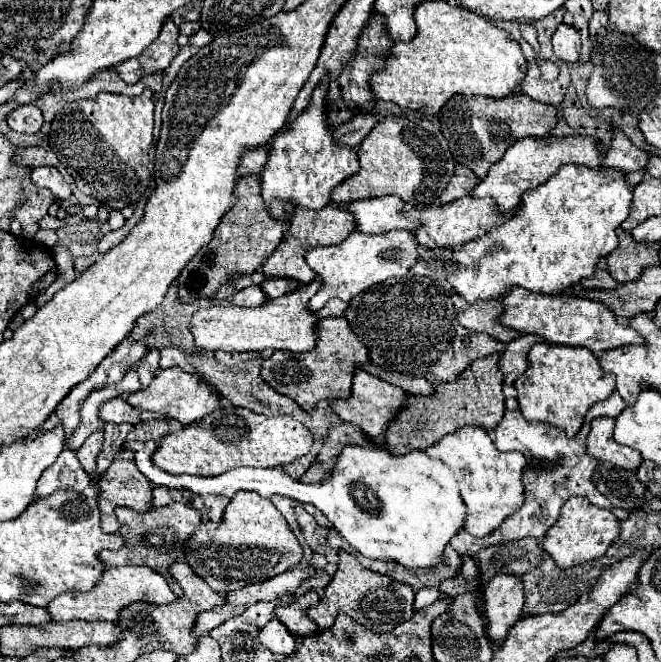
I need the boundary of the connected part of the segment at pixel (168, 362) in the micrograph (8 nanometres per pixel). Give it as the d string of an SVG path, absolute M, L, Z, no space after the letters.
M175 347L159 349L159 353L161 353L161 361L159 361L159 367L161 367L161 369L169 369L169 367L173 367L173 365L185 369L185 365L189 365L187 359L185 359L185 353L179 351L179 349L175 349Z

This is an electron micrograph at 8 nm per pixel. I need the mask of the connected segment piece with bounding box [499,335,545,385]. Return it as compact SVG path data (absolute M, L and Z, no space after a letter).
M521 335L519 339L505 345L505 353L499 359L499 369L505 375L507 385L513 385L515 379L519 379L527 371L527 367L529 367L527 355L529 355L531 347L535 343L543 343L543 341L545 339L541 339L539 335Z

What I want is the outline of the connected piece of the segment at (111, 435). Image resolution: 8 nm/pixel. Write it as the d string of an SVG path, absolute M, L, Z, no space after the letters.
M107 423L103 425L103 449L99 453L99 459L97 459L97 467L101 467L101 471L105 471L109 467L109 463L113 461L113 455L121 449L121 443L125 441L127 433L133 429L133 425L129 423L121 423L121 425L113 425L113 423Z

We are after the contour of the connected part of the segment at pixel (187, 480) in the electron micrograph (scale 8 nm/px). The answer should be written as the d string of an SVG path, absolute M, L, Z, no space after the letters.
M131 441L125 443L123 449L131 449L135 453L135 463L137 469L153 483L153 485L163 485L169 489L185 489L195 495L223 495L223 497L233 497L237 491L255 491L261 497L271 497L271 495L285 495L291 497L299 503L311 503L315 505L331 523L333 527L341 533L341 537L353 545L363 557L369 559L379 559L379 561L393 561L403 565L405 569L433 569L443 563L443 551L445 545L453 539L463 529L465 523L465 503L459 495L457 489L457 479L453 471L441 463L439 459L431 459L425 451L411 451L407 455L391 455L385 447L369 449L369 447L357 447L357 445L347 445L333 469L323 481L313 484L304 484L291 477L287 477L279 468L251 469L251 467L237 467L227 473L215 475L215 477L195 477L195 475L171 475L161 471L159 467L153 465L151 455L157 449L155 441Z

